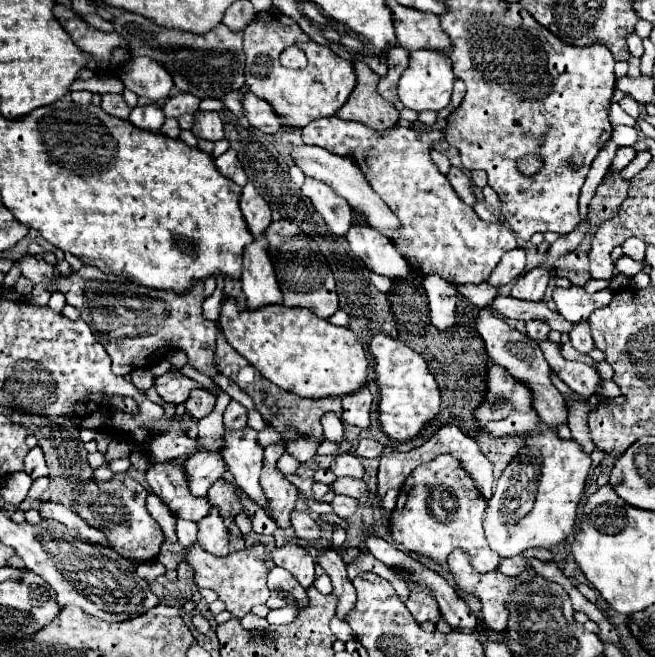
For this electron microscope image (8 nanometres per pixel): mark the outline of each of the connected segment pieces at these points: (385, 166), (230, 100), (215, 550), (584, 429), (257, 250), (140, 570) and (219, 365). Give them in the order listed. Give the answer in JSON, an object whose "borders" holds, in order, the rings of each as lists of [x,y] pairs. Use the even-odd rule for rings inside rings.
{"borders":[[[[336,115],[316,119],[302,129],[306,145],[318,145],[330,153],[348,155],[356,161],[370,187],[400,221],[400,231],[380,233],[394,243],[404,259],[408,259],[414,273],[440,275],[454,285],[482,283],[488,281],[488,275],[502,255],[508,249],[516,249],[516,235],[502,223],[482,221],[472,207],[460,201],[446,175],[442,175],[430,159],[432,145],[443,138],[443,130],[392,127],[376,131],[356,121],[342,121]]],[[[232,91],[232,95],[225,95],[222,98],[224,105],[226,105],[236,117],[244,117],[244,113],[240,111],[240,95],[242,95],[242,91]]],[[[216,509],[198,523],[198,545],[216,557],[228,555],[230,535],[224,521],[220,521],[220,515],[216,515]]],[[[572,399],[568,403],[568,427],[572,431],[572,439],[576,443],[580,443],[586,453],[592,453],[594,443],[588,435],[588,423],[586,423],[588,411],[590,411],[590,407],[588,407],[586,399]]],[[[260,235],[244,251],[242,265],[242,291],[246,295],[246,307],[258,309],[266,305],[280,305],[282,293],[274,277],[274,267],[266,249],[266,239]]],[[[158,561],[142,563],[136,567],[136,574],[144,579],[146,583],[154,583],[164,573],[166,573],[166,567],[162,563],[158,563]]],[[[220,333],[216,339],[216,369],[222,375],[226,375],[238,383],[238,371],[242,367],[248,367],[246,359],[240,353],[236,353],[236,349],[232,349],[228,345],[228,341],[224,339],[224,335]]]]}

